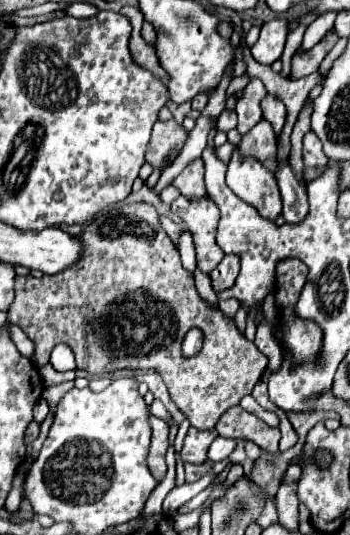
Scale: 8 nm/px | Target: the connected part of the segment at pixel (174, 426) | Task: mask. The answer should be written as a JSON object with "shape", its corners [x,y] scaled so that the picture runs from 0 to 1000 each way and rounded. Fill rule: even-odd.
{"shape":[[[443,746],[437,750],[434,757],[429,759],[429,770],[440,778],[469,785],[483,794],[483,828],[486,832],[494,832],[511,798],[509,791],[491,781],[491,776],[477,768],[457,748]]]}

